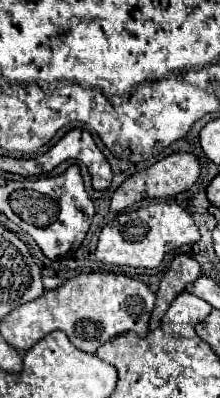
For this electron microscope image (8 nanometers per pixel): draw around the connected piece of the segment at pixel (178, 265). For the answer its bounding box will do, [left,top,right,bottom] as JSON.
[149,255,201,329]

